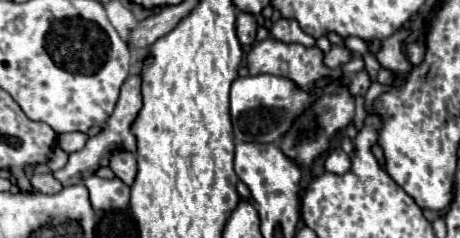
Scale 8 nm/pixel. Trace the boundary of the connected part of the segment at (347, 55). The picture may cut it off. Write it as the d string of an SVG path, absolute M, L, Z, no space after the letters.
M332 46L330 48L330 52L328 52L328 56L324 58L324 64L328 66L328 68L336 68L336 66L342 66L342 64L346 64L346 62L350 62L352 60L352 56L354 56L354 52L352 50L348 50L348 48L344 48L344 46Z

